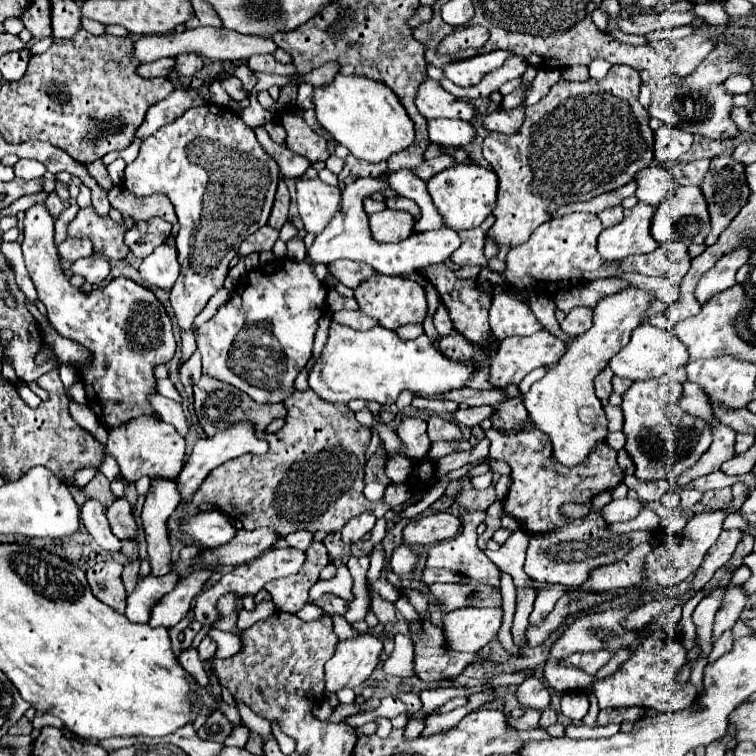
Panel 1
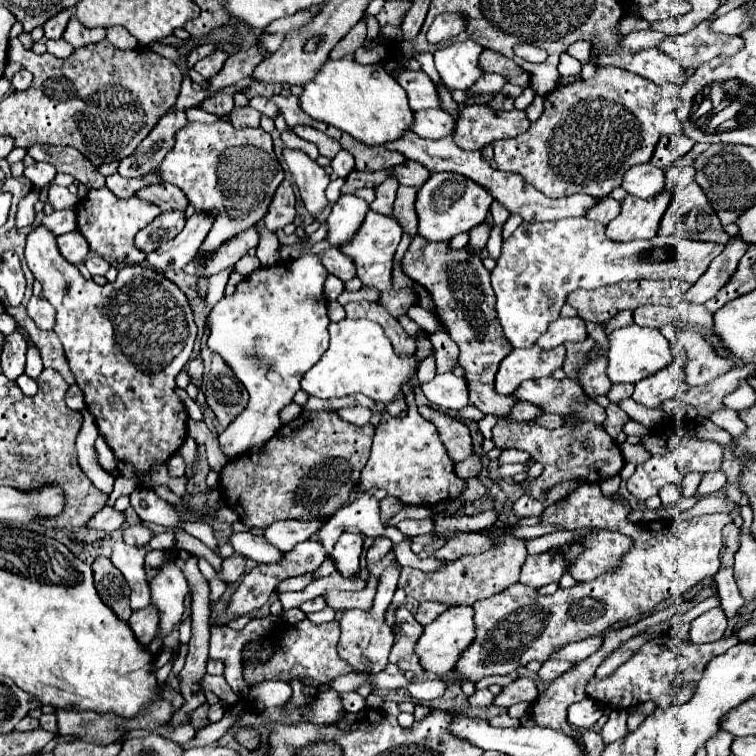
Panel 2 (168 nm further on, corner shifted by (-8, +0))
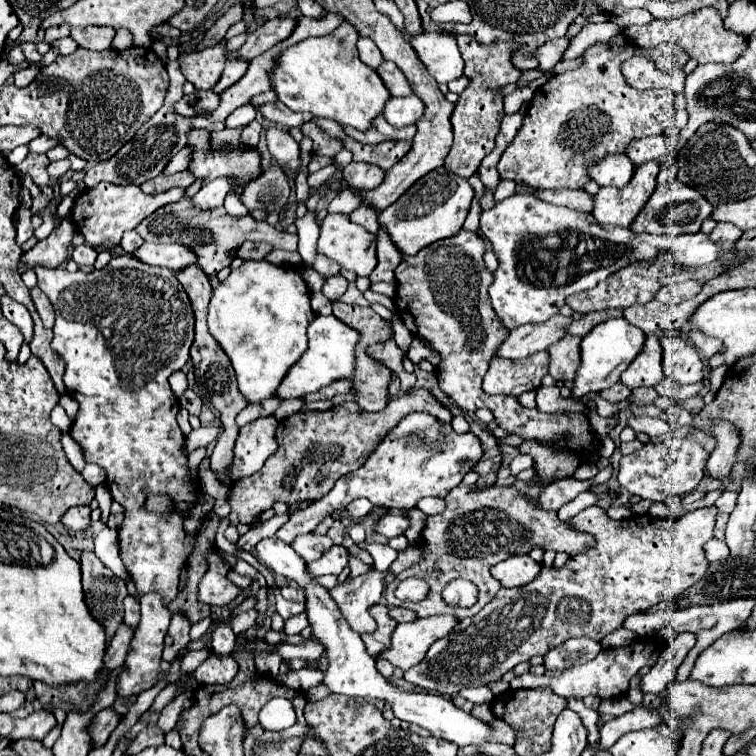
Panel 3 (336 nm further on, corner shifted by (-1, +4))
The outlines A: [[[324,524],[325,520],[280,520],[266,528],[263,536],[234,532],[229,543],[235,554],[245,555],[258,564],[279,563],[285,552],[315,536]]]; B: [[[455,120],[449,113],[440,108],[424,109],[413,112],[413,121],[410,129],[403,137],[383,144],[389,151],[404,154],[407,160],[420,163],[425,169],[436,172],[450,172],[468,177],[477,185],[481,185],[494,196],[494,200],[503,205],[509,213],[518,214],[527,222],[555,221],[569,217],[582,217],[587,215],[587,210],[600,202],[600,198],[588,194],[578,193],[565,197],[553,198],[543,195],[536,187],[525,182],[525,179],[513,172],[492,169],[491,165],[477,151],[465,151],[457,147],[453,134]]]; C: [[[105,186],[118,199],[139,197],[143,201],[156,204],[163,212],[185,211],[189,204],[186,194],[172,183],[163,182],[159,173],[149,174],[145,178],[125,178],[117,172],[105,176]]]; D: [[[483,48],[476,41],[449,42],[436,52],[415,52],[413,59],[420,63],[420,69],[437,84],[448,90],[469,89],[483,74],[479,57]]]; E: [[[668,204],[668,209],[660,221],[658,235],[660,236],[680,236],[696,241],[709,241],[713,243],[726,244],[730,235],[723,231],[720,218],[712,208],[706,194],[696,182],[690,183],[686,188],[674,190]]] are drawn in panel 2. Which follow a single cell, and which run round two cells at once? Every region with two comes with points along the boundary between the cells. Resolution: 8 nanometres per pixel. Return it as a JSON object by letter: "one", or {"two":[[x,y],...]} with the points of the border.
{"A":{"two":[[263,535],[268,541],[284,552]]},"B":{"two":[[409,131],[412,130],[422,137],[430,138],[440,138],[446,135],[452,136]]},"C":{"two":[[163,182],[145,186],[135,195]]},"D":{"two":[[433,54],[434,70],[439,75],[441,83]]},"E":"one"}

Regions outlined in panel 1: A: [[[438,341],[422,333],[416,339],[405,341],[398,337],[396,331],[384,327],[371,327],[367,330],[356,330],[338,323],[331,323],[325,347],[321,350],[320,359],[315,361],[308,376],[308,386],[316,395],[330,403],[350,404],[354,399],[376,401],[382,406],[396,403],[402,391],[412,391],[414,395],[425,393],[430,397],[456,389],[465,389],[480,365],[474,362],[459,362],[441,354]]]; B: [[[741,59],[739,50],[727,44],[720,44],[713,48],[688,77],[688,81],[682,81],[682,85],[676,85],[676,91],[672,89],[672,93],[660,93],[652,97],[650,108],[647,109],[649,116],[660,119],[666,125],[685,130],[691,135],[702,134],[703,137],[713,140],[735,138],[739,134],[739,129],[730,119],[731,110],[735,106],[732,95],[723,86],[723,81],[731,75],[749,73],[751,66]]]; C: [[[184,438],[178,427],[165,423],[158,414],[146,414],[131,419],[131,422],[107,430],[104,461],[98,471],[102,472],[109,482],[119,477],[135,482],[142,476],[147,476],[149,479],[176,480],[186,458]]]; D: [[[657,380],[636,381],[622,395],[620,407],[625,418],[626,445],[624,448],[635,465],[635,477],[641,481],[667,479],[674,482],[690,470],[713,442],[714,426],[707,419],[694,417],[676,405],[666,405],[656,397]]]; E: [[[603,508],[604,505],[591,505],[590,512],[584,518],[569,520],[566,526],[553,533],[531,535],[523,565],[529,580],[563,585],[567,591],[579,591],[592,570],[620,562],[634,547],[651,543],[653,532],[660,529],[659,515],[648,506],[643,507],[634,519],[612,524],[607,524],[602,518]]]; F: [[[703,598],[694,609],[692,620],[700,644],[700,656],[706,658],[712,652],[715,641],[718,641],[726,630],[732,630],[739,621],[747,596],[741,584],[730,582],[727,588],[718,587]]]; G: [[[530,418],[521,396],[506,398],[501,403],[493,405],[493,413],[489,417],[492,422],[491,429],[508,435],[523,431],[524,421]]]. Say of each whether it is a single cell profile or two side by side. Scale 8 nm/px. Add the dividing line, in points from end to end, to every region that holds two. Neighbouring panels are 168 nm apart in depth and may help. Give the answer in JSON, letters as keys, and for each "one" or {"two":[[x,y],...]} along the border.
{"A":"one","B":"one","C":{"two":[[106,449],[117,463],[120,476]]},"D":"one","E":{"two":[[607,524],[606,526],[613,532],[630,532],[640,529],[653,531]]},"F":{"two":[[725,588],[723,598],[713,619],[710,636],[712,644]]},"G":"one"}

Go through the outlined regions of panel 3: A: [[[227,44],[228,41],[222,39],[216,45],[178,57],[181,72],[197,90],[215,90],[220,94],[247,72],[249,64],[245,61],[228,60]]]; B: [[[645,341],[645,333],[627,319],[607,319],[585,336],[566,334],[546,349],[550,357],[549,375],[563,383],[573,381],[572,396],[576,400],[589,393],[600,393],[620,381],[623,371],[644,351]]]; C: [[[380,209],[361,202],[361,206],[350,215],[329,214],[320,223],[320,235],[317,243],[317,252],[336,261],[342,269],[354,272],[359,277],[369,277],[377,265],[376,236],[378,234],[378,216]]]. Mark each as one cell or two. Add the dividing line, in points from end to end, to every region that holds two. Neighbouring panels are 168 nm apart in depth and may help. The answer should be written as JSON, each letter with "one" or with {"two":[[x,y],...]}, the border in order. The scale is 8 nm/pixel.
{"A":{"two":[[228,60],[220,75],[212,89]]},"B":{"two":[[582,337],[580,341],[580,364],[574,381]]},"C":{"two":[[349,215],[354,222],[362,224],[376,235]]}}

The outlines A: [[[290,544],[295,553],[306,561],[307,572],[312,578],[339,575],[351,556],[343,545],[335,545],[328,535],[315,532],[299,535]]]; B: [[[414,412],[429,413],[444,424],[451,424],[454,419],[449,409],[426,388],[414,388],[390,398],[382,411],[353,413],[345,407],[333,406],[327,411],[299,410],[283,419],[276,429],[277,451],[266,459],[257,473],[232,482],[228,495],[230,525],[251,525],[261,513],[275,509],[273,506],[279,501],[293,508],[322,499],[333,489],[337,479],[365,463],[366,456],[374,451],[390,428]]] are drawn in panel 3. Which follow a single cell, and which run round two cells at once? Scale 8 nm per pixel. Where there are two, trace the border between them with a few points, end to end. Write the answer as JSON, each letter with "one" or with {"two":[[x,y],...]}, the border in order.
{"A":{"two":[[333,544],[318,558],[306,562]]},"B":"one"}

